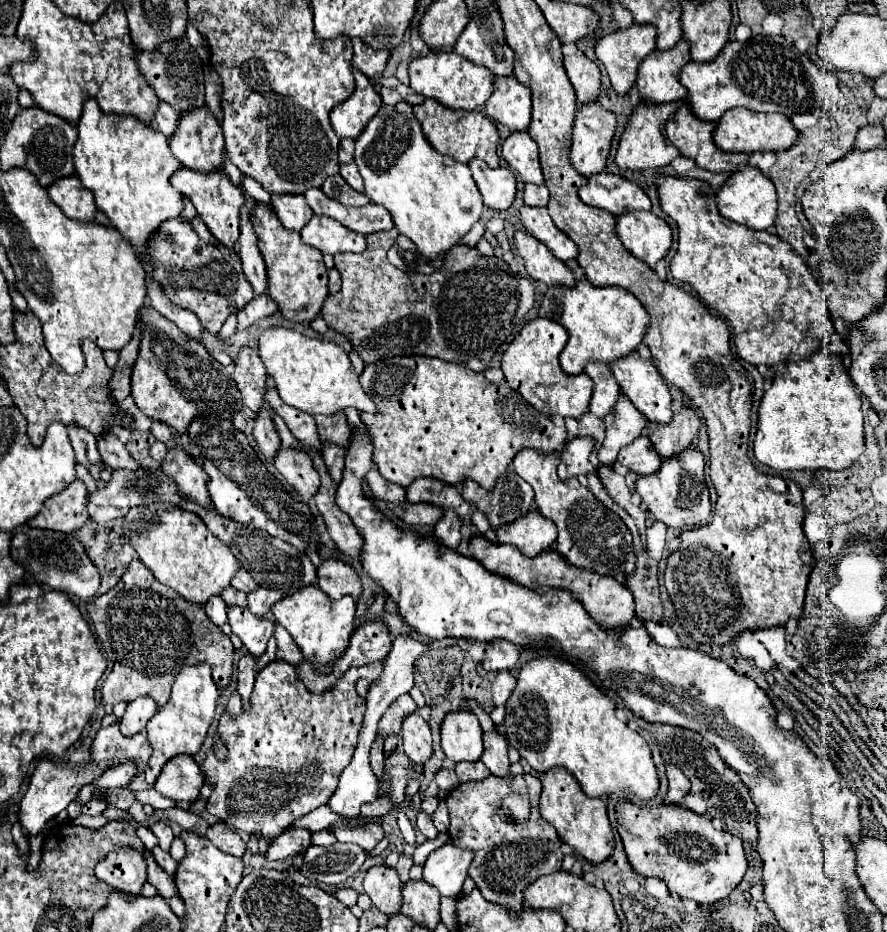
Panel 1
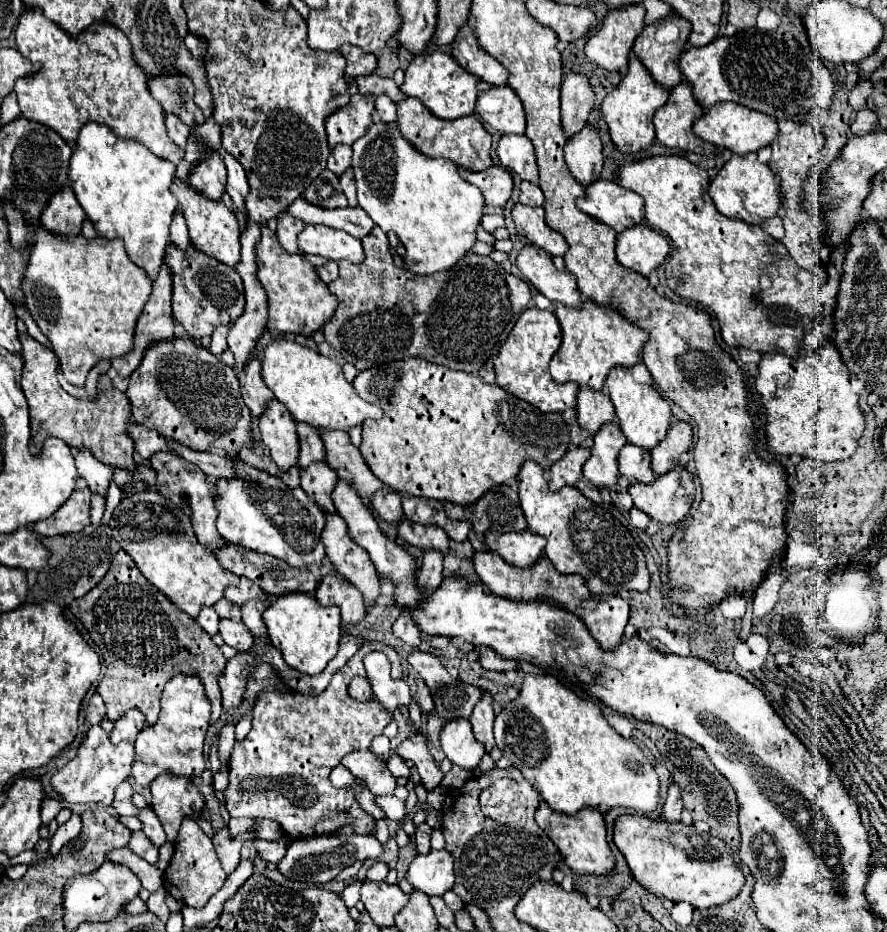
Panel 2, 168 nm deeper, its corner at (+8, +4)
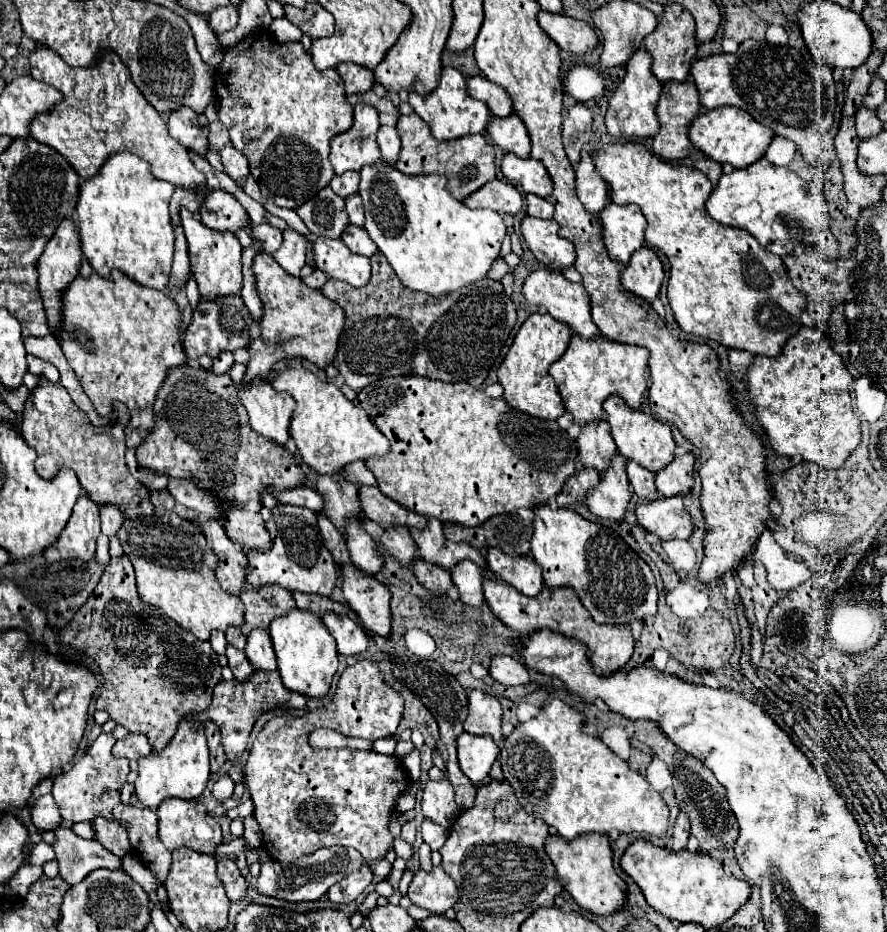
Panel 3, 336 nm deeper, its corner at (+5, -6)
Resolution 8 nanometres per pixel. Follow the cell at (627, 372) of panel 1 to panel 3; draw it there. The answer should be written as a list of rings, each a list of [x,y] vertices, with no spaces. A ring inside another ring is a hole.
[[[617,394],[609,396],[603,402],[603,410],[607,412],[605,418],[611,424],[611,434],[613,434],[613,440],[617,444],[617,450],[627,460],[633,460],[633,462],[641,464],[643,468],[647,468],[651,472],[657,472],[657,470],[665,468],[675,458],[675,442],[671,438],[671,426],[669,424],[663,424],[661,420],[657,420],[653,416],[647,416],[643,410],[629,408],[625,404],[625,400]]]

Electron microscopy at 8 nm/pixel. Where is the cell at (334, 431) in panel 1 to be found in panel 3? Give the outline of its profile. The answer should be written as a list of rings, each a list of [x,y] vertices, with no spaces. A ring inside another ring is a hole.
[[[359,486],[359,500],[361,500],[363,514],[369,520],[379,522],[383,528],[397,526],[397,524],[409,524],[415,528],[423,528],[423,524],[427,522],[425,516],[411,512],[411,510],[405,510],[401,504],[387,498],[375,486]]]

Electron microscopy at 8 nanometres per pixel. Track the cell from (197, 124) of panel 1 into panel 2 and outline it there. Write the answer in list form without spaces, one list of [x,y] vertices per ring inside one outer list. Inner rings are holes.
[[[206,152],[204,160],[194,166],[190,186],[210,200],[220,200],[226,188],[226,166],[218,152]]]

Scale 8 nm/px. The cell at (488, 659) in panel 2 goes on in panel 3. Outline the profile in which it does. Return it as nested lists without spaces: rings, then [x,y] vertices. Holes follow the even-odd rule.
[[[493,656],[489,664],[489,674],[493,680],[507,686],[523,686],[529,682],[527,668],[511,656]]]

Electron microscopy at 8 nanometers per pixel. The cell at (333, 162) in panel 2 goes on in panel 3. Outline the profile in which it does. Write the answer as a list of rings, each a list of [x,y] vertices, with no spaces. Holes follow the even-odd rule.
[[[345,172],[345,174],[339,174],[339,176],[333,176],[331,184],[335,194],[339,194],[341,198],[347,198],[351,194],[357,192],[357,186],[359,186],[359,172]]]

